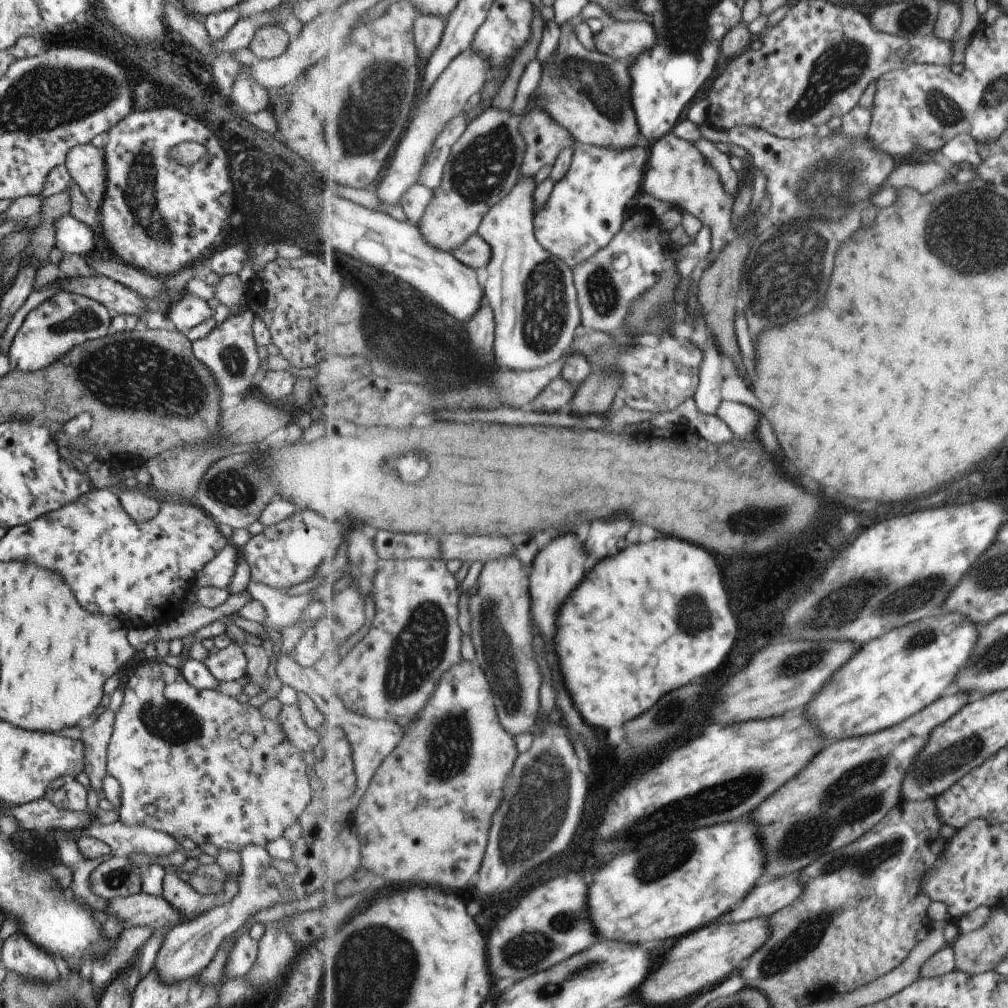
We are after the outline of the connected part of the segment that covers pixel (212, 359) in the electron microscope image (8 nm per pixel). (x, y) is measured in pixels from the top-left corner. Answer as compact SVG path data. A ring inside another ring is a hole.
M243 310L237 315L225 318L217 324L205 338L190 342L193 358L209 372L217 384L219 394L243 394L250 388L251 380L258 373L259 356L255 351L256 345L252 340L251 322L254 315L250 310Z

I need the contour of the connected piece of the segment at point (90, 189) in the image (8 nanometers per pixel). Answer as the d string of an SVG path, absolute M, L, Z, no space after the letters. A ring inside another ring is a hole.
M90 143L74 147L64 161L66 172L85 196L88 206L96 210L103 204L106 190L104 155Z

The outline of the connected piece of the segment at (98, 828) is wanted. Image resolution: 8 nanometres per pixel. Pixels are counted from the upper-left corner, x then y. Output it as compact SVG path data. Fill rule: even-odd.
M118 820L109 824L89 823L82 829L75 829L70 836L77 842L81 836L93 837L110 846L118 856L127 856L133 852L145 854L150 858L163 856L177 850L179 846L173 837L161 831L147 827L128 827Z

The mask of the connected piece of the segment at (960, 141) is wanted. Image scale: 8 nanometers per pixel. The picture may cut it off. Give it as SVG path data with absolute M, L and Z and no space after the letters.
M969 133L953 137L941 150L944 162L959 167L977 168L984 160L979 156L977 141Z

